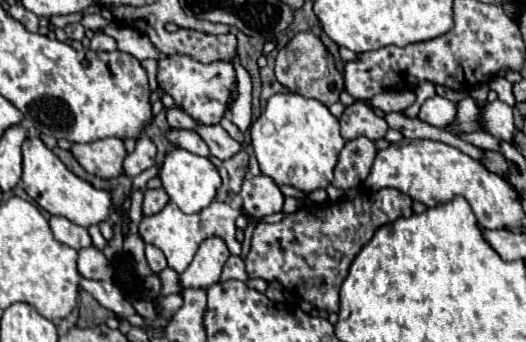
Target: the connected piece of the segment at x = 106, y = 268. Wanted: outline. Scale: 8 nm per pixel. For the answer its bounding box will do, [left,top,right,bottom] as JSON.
[78,245,112,281]

